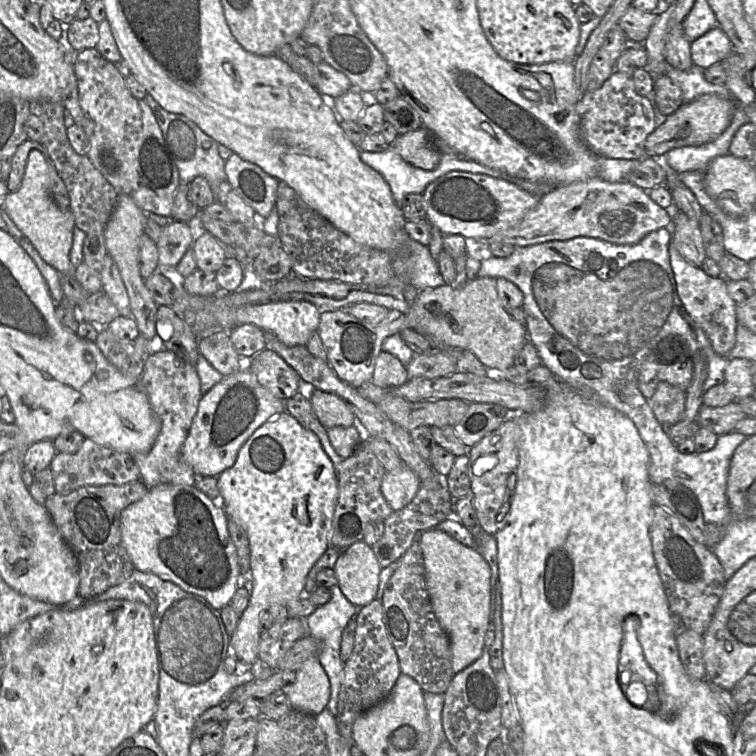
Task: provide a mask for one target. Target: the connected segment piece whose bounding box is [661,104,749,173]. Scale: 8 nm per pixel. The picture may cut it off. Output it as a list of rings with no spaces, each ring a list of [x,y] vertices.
[[[737,104],[734,107],[730,125],[715,140],[698,146],[673,148],[664,154],[661,160],[677,173],[686,171],[704,172],[714,158],[730,153],[729,149],[735,133],[748,122],[749,118],[745,111]]]

